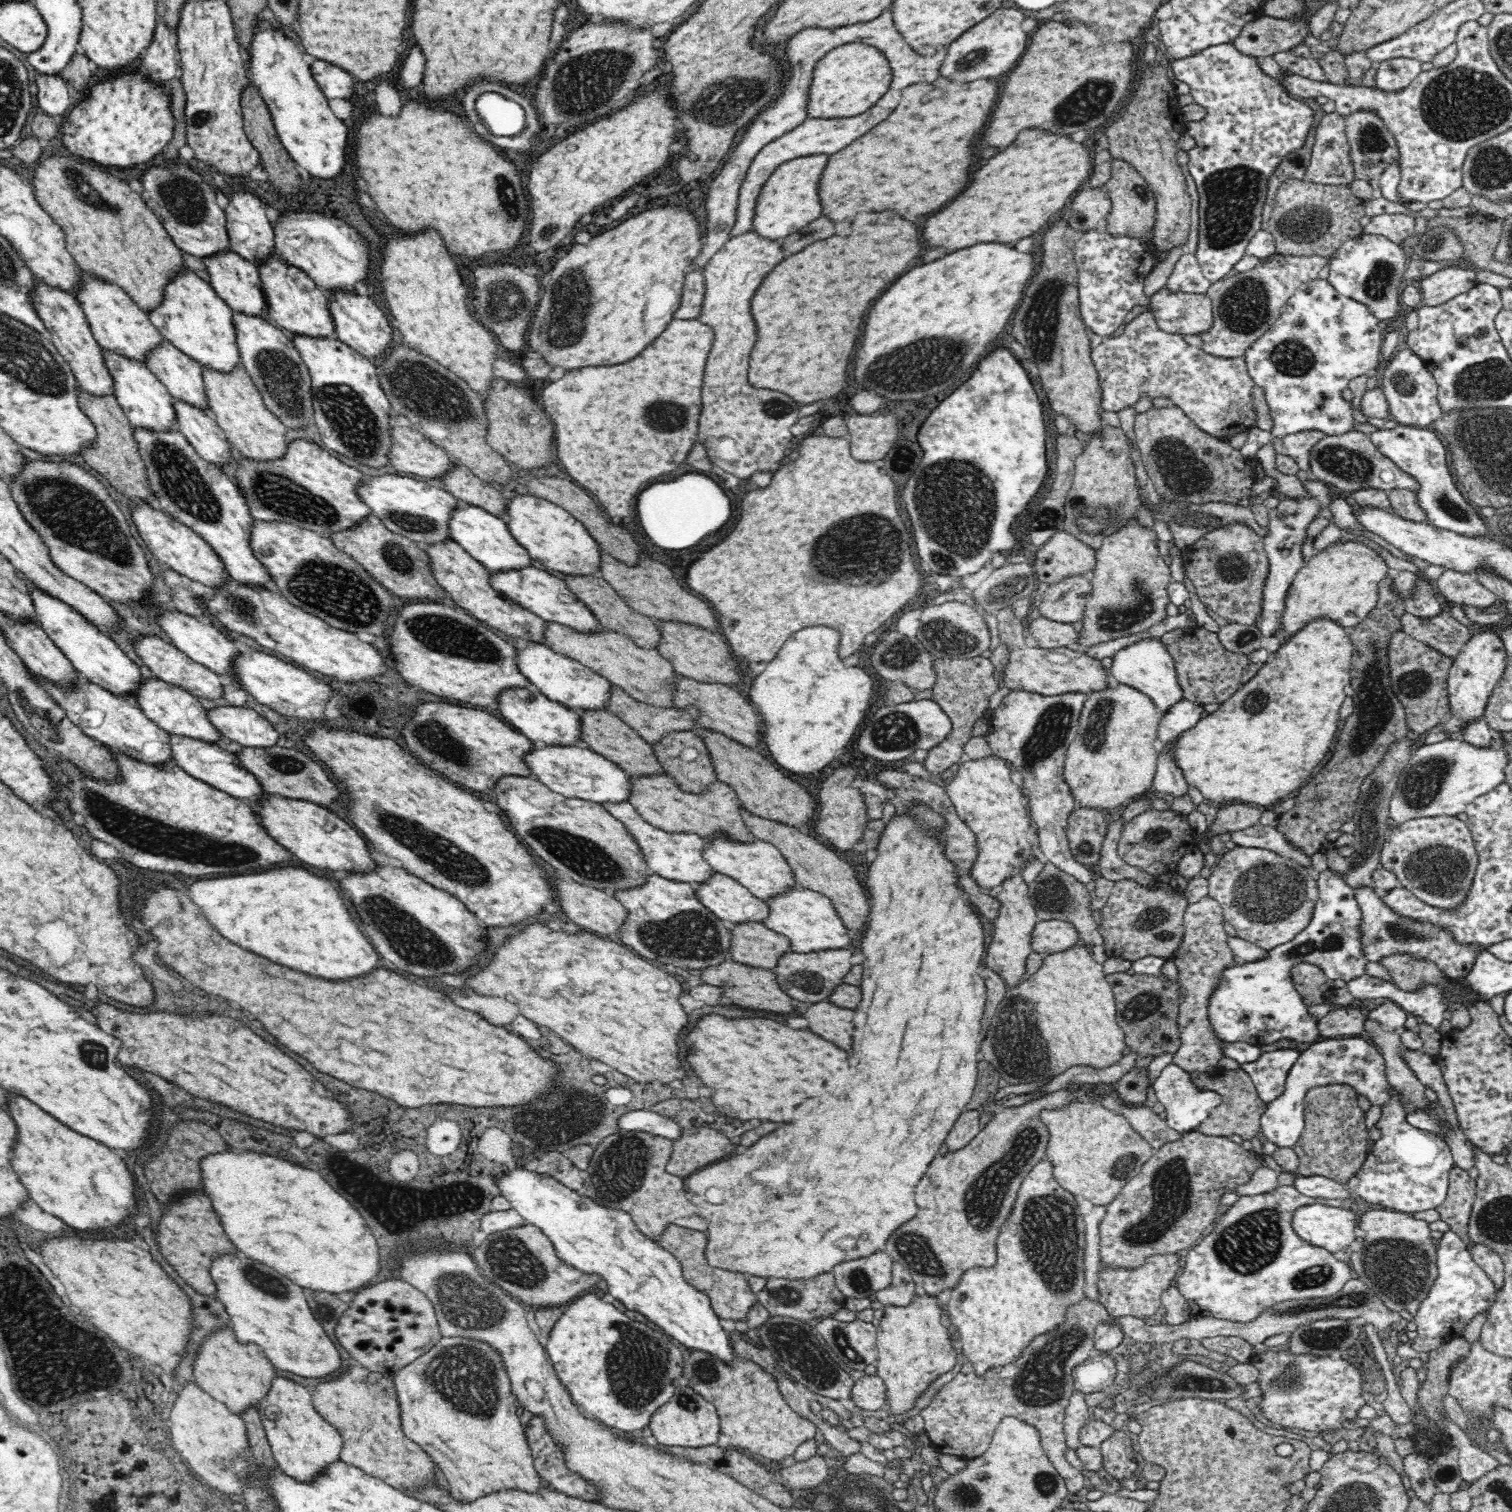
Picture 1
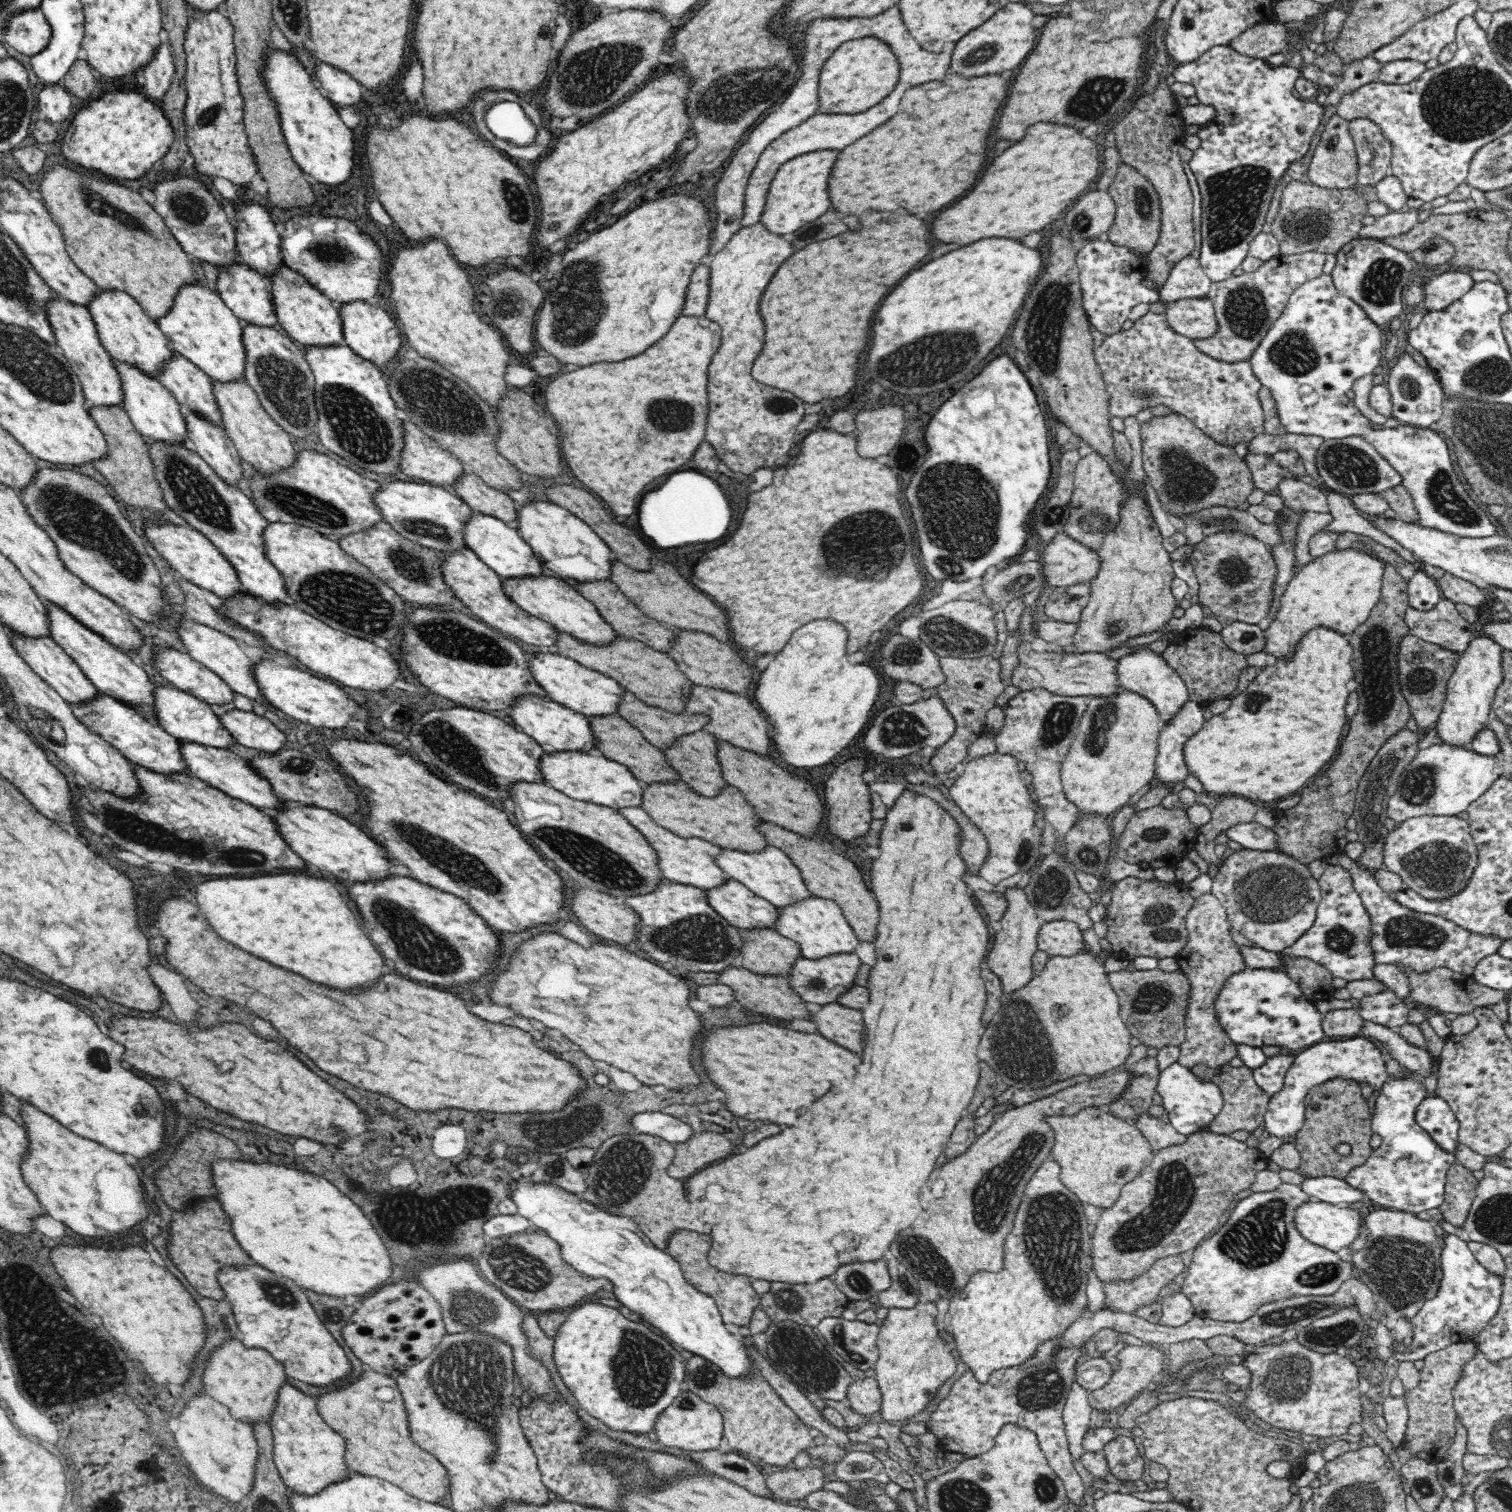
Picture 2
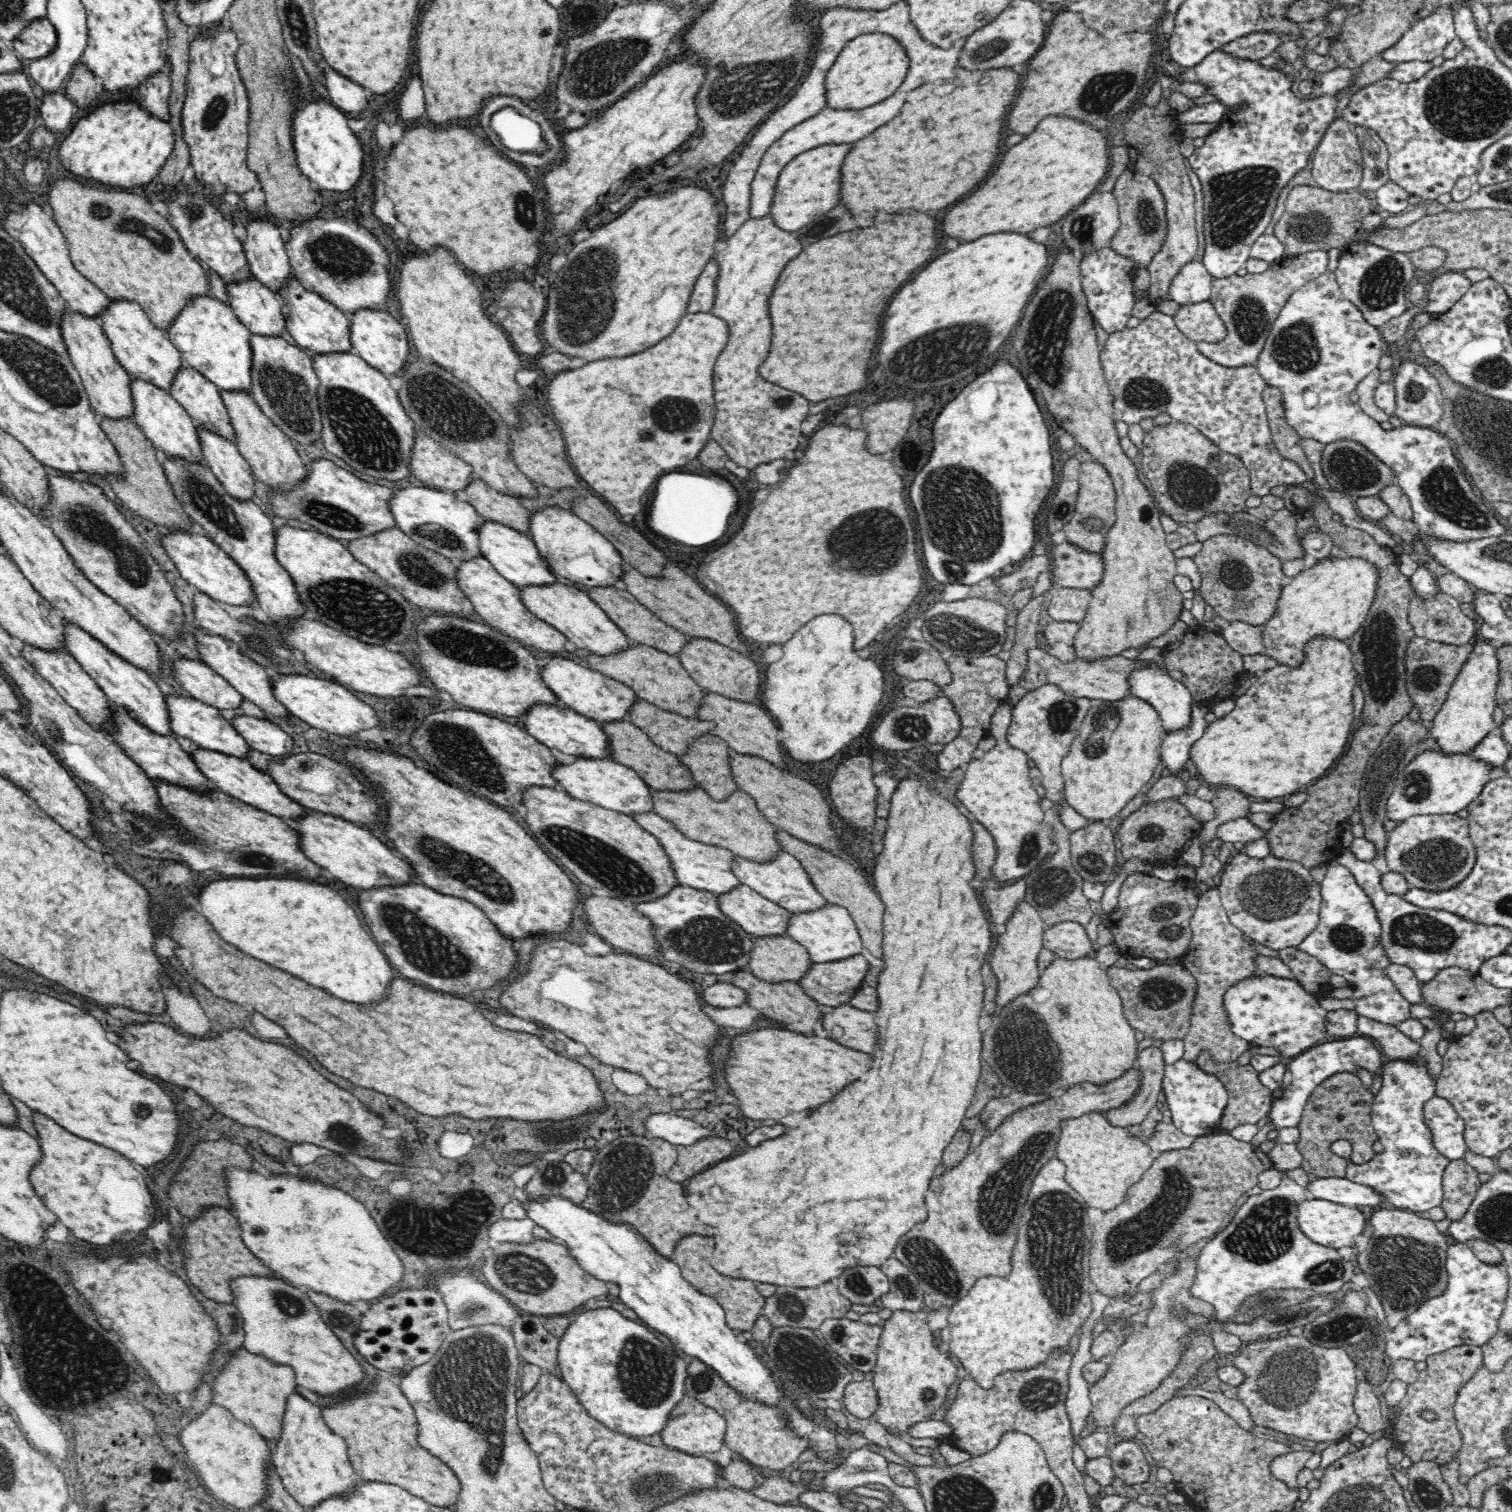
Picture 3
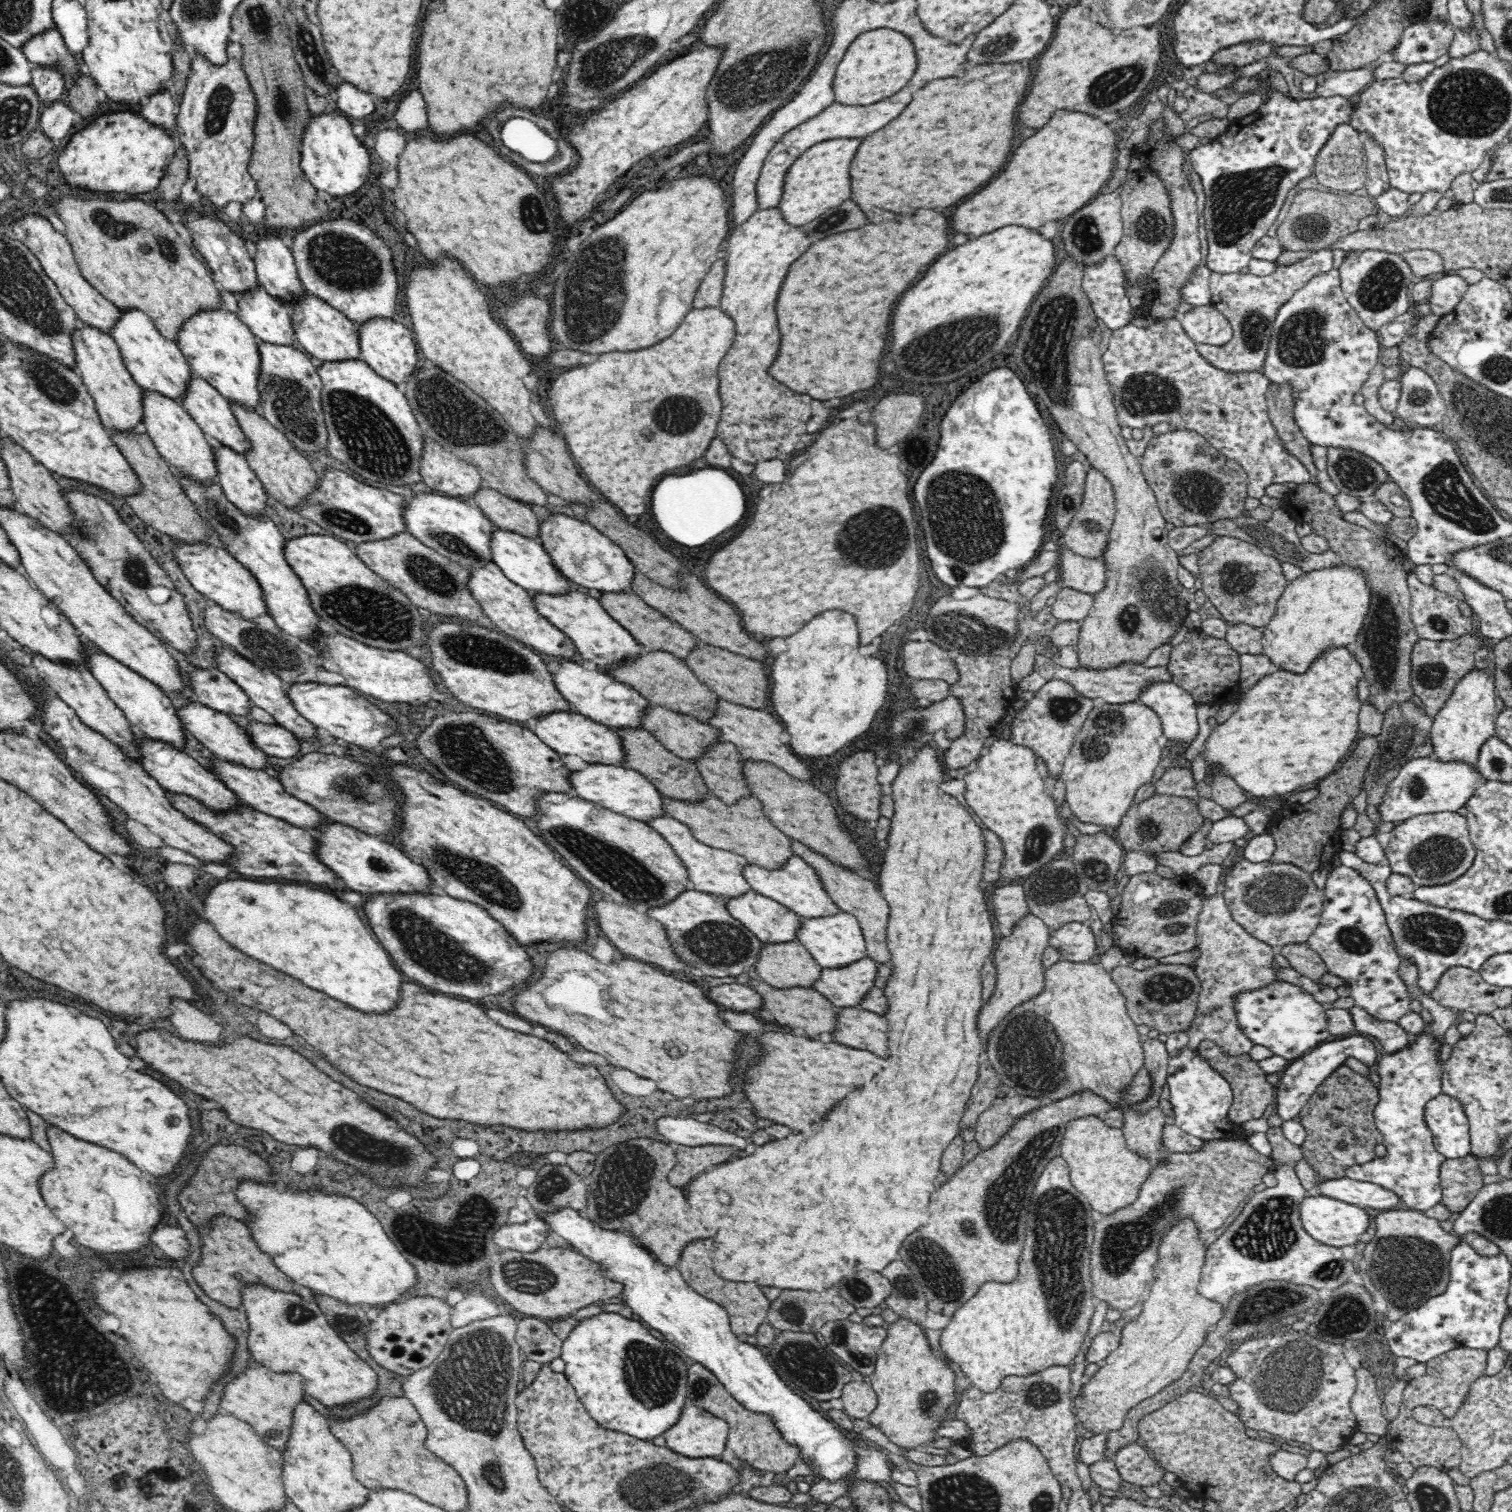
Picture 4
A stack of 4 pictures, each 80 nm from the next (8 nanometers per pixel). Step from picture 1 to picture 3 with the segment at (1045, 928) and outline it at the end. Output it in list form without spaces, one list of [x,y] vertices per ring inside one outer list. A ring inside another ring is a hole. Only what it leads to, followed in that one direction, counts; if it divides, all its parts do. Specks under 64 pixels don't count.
[[[1076,921],[1048,925],[1042,936],[1042,946],[1057,957],[1068,960],[1094,955],[1096,949],[1095,944],[1088,939],[1084,927]]]

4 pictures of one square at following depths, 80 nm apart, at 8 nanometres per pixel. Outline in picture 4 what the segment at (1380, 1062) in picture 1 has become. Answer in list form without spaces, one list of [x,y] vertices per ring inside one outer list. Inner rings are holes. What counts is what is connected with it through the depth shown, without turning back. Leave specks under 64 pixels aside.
[[[1350,1034],[1342,1035],[1333,1041],[1326,1041],[1310,1049],[1300,1058],[1290,1061],[1288,1066],[1281,1072],[1281,1082],[1276,1086],[1277,1110],[1276,1113],[1282,1121],[1294,1120],[1299,1112],[1306,1106],[1307,1100],[1314,1096],[1316,1089],[1328,1078],[1337,1068],[1346,1065],[1348,1058],[1356,1058],[1366,1066],[1375,1068],[1376,1046],[1367,1035]]]

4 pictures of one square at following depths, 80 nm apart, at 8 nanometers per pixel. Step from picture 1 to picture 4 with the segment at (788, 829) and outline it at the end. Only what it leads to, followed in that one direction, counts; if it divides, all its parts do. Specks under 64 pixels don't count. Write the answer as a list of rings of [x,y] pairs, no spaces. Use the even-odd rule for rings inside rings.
[[[788,839],[790,839],[794,855],[814,867],[814,873],[818,875],[822,887],[824,887],[830,899],[834,901],[834,904],[838,905],[842,911],[853,914],[856,917],[860,929],[862,929],[867,956],[871,959],[874,958],[878,962],[888,962],[890,960],[890,951],[886,947],[886,922],[888,922],[890,908],[888,908],[886,900],[882,898],[880,889],[876,888],[870,880],[859,876],[851,868],[846,868],[837,862],[830,861],[826,856],[808,848],[799,840]]]

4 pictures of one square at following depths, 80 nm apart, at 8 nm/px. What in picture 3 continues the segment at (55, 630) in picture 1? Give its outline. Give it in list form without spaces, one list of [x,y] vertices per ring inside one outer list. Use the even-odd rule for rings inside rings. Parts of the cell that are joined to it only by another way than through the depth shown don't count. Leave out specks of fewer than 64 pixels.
[[[64,620],[64,648],[82,665],[82,668],[98,683],[111,703],[124,708],[134,721],[144,724],[150,731],[172,736],[169,713],[164,703],[164,694],[149,673],[124,660],[105,644],[82,628]]]

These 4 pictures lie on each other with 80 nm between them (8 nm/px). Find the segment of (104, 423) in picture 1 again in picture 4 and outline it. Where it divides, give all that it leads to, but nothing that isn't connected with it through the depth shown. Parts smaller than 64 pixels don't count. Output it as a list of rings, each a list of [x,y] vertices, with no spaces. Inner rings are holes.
[[[110,429],[110,437],[126,457],[135,478],[138,479],[138,492],[122,496],[131,510],[146,524],[175,540],[185,540],[190,544],[208,540],[208,526],[200,519],[200,516],[197,516],[194,503],[184,495],[180,483],[174,477],[174,470],[156,450],[146,432],[141,429],[138,431],[135,429],[132,432]]]

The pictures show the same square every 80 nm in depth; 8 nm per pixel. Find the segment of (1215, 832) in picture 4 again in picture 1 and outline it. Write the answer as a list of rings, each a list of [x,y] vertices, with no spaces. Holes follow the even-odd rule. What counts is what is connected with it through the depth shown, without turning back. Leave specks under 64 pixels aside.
[[[1262,823],[1239,830],[1231,834],[1231,840],[1225,842],[1226,850],[1232,850],[1236,845],[1249,848],[1264,848],[1276,852],[1279,856],[1294,863],[1312,869],[1312,860],[1302,849],[1294,847],[1292,843],[1273,826],[1264,826]]]

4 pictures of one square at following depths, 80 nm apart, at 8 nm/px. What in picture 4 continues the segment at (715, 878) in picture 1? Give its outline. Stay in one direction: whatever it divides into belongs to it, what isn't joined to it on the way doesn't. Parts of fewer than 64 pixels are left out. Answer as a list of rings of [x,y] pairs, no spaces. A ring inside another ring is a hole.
[[[752,889],[726,898],[726,910],[762,942],[796,941],[801,916]]]

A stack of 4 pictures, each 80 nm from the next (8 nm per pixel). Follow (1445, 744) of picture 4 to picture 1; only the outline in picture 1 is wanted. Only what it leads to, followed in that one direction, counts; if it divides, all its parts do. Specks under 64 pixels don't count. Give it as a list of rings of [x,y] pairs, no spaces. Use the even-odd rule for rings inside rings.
[[[1494,624],[1481,627],[1481,630],[1473,634],[1470,640],[1461,646],[1460,652],[1453,659],[1447,676],[1450,712],[1443,722],[1444,728],[1451,735],[1450,738],[1461,737],[1460,730],[1469,721],[1483,719],[1484,706],[1492,688],[1505,671],[1508,656],[1499,632]]]

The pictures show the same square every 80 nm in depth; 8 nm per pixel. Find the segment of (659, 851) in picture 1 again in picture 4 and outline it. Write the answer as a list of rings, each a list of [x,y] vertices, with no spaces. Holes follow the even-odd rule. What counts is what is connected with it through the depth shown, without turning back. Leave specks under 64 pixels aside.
[[[658,816],[658,818],[652,818],[652,820],[644,823],[653,831],[658,832],[659,835],[662,835],[666,842],[670,844],[680,863],[686,867],[686,879],[694,885],[694,890],[711,895],[721,895],[725,898],[730,896],[734,898],[734,896],[740,896],[740,894],[751,890],[750,885],[744,879],[744,875],[742,875],[742,868],[749,864],[746,858],[718,848],[711,848],[707,844],[694,839],[694,835],[692,835],[692,831],[688,830],[688,826],[672,817]]]

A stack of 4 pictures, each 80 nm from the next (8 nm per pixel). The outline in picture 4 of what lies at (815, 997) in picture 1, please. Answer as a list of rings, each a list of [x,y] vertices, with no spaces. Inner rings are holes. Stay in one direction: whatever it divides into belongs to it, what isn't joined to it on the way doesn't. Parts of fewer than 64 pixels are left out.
[[[868,956],[854,960],[852,964],[846,964],[840,968],[820,968],[820,976],[812,982],[810,989],[818,991],[834,1006],[856,1007],[866,996],[868,990],[874,987],[874,974],[876,974],[876,964]]]

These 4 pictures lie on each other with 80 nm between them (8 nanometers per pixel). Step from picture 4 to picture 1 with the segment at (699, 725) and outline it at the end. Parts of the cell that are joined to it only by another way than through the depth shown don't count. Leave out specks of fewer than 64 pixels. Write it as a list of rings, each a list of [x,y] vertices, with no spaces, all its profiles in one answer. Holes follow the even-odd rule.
[[[610,684],[610,696],[608,696],[606,704],[604,704],[604,711],[621,718],[626,725],[630,726],[635,732],[638,732],[638,735],[646,743],[650,744],[658,743],[667,733],[691,731],[697,725],[696,713],[690,707],[678,708],[670,706],[670,708],[662,708],[641,703],[628,696],[620,687],[612,684]]]

